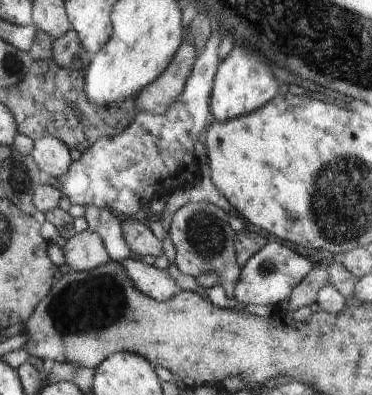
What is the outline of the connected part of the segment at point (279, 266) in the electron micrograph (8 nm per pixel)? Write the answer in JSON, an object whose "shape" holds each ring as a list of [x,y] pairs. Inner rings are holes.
{"shape":[[[269,241],[257,251],[242,268],[235,287],[235,299],[243,307],[247,304],[270,305],[278,310],[279,303],[290,297],[292,290],[317,266],[309,255],[301,255],[293,243],[277,243]]]}

